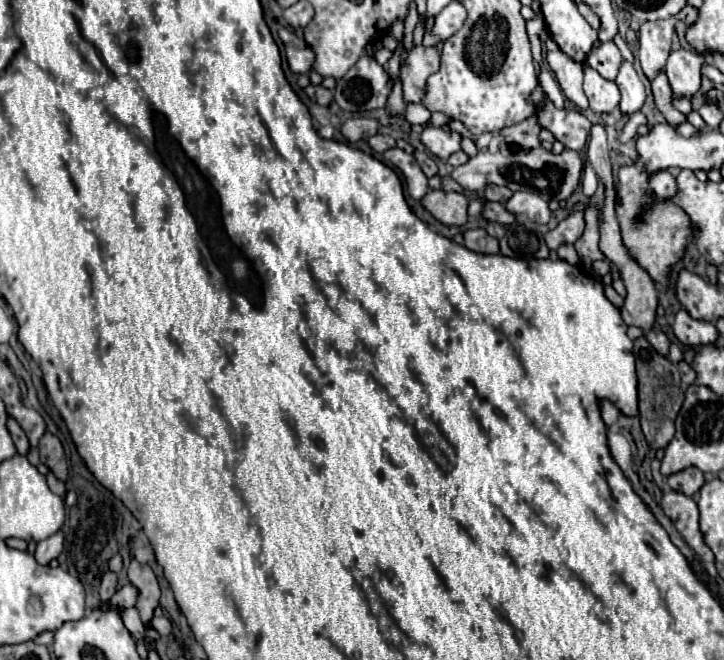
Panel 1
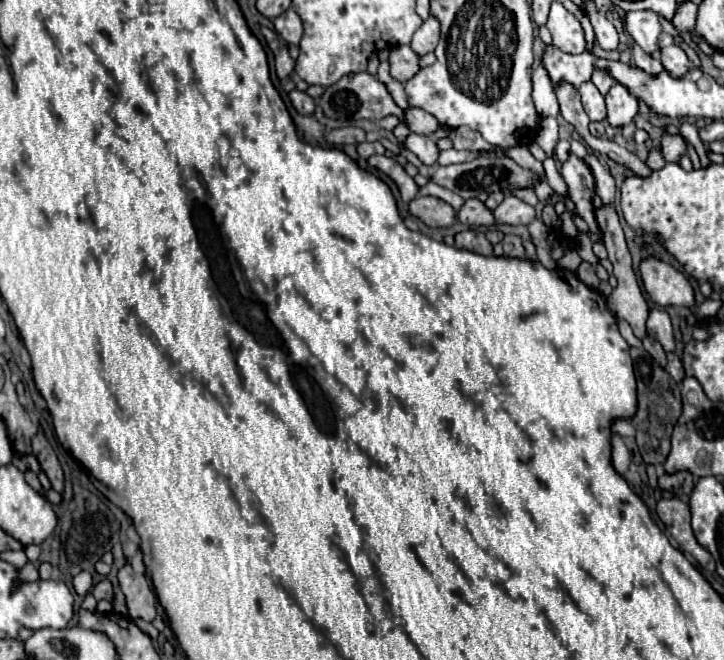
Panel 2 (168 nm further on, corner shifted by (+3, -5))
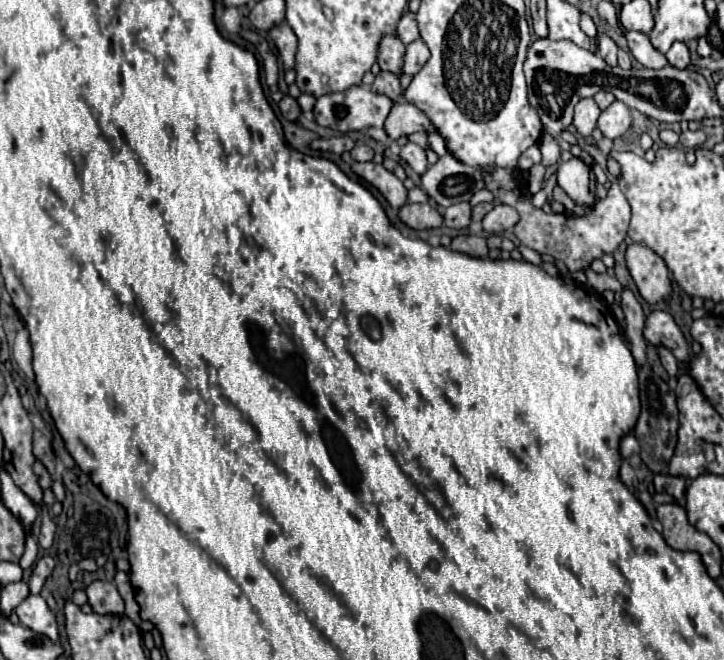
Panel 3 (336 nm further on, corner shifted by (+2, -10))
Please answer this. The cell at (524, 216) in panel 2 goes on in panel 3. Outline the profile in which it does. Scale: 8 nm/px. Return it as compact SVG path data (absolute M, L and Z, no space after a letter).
M498 204L494 206L482 220L482 228L488 234L502 234L504 230L514 228L514 224L518 222L518 212L512 206L506 204Z

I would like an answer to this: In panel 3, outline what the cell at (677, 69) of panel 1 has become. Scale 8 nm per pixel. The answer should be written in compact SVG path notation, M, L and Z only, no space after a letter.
M674 42L672 48L666 52L666 58L674 68L686 68L688 62L690 62L688 46L684 42Z

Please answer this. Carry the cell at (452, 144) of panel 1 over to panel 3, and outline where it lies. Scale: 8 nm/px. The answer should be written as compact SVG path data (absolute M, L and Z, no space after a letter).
M408 142L406 146L402 146L400 158L402 158L416 174L424 174L426 168L428 168L428 160L426 160L424 148L420 148L420 146L414 144L414 142Z

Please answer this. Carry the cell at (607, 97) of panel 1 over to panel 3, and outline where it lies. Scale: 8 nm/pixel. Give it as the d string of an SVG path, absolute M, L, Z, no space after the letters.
M584 98L574 108L574 122L572 122L572 126L576 128L576 132L580 136L586 138L596 128L598 116L600 116L600 108L596 106L596 102L592 98Z

